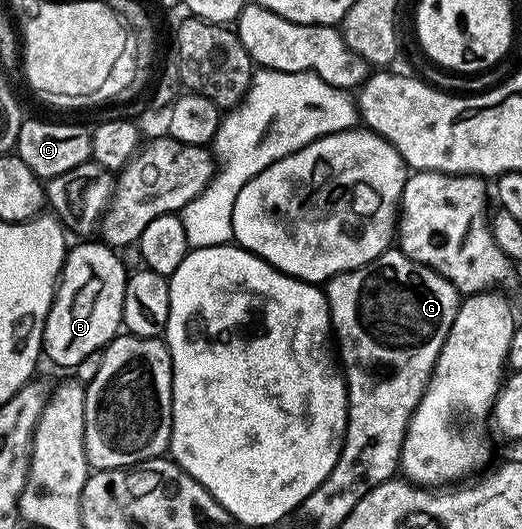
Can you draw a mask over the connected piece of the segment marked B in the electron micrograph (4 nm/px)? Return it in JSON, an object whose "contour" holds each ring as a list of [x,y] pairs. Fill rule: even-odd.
{"contour":[[[81,240],[78,246],[68,247],[65,263],[61,269],[61,276],[57,284],[57,291],[53,294],[53,303],[47,312],[47,320],[43,324],[43,340],[41,349],[44,357],[50,358],[57,366],[69,366],[76,368],[91,352],[104,351],[105,347],[118,337],[123,323],[123,292],[125,291],[125,279],[127,269],[121,263],[121,258],[116,249],[105,245],[100,240]]]}

